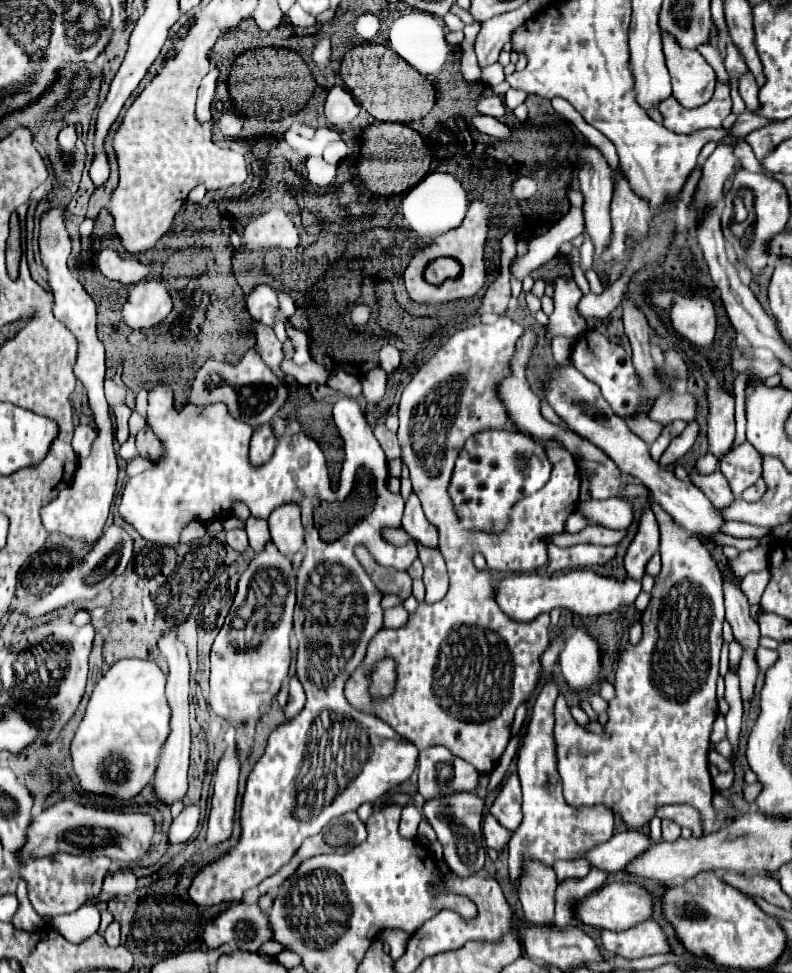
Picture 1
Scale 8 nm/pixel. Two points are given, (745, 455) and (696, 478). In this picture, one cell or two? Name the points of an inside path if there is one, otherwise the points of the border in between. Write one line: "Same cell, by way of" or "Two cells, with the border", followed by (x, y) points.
Two cells, with the border (718, 470), (721, 471), (721, 473), (725, 476), (725, 479), (727, 479), (728, 486), (731, 488), (734, 498)

